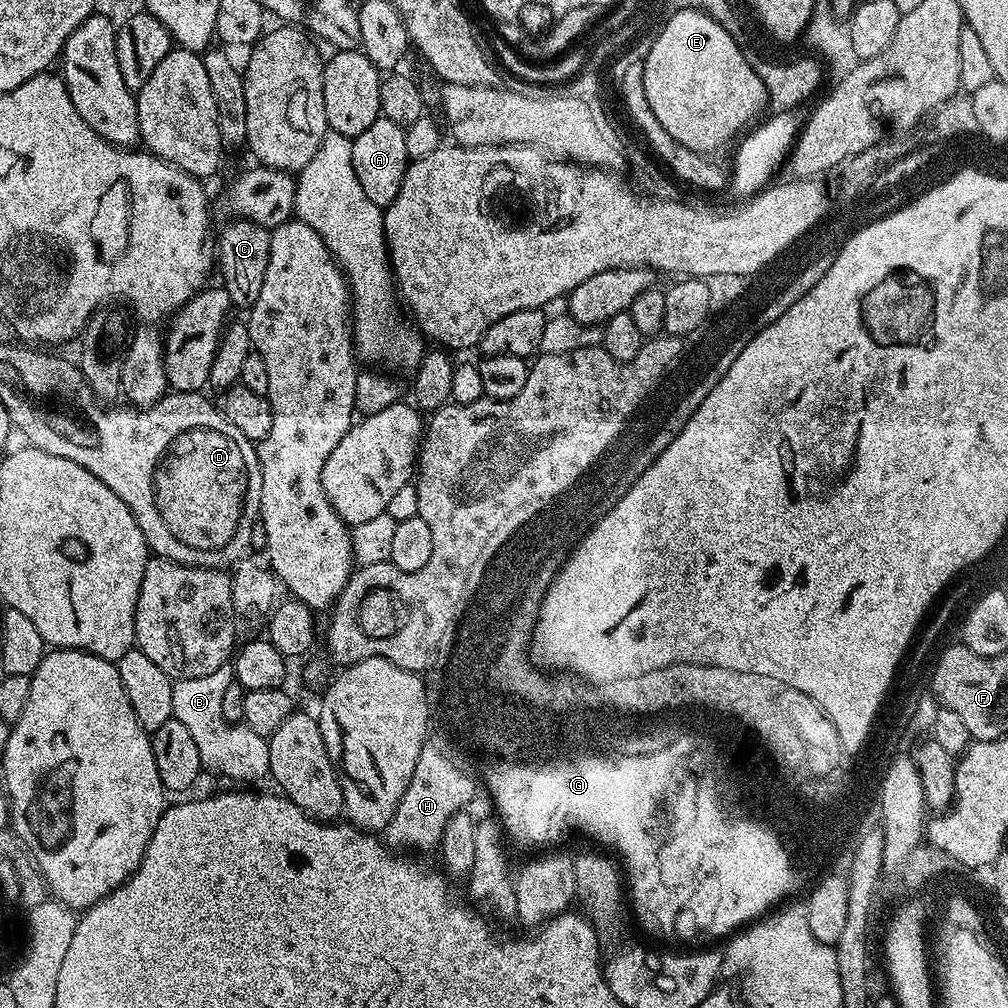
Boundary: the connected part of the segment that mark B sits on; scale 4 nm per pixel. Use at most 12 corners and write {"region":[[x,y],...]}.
{"region":[[231,663],[173,683],[173,719],[201,765],[238,782],[270,774],[269,744],[222,715]]}

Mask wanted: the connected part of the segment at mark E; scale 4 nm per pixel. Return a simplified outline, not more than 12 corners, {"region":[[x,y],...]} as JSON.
{"region":[[698,11],[642,60],[662,130],[714,153],[766,108],[741,41]]}

